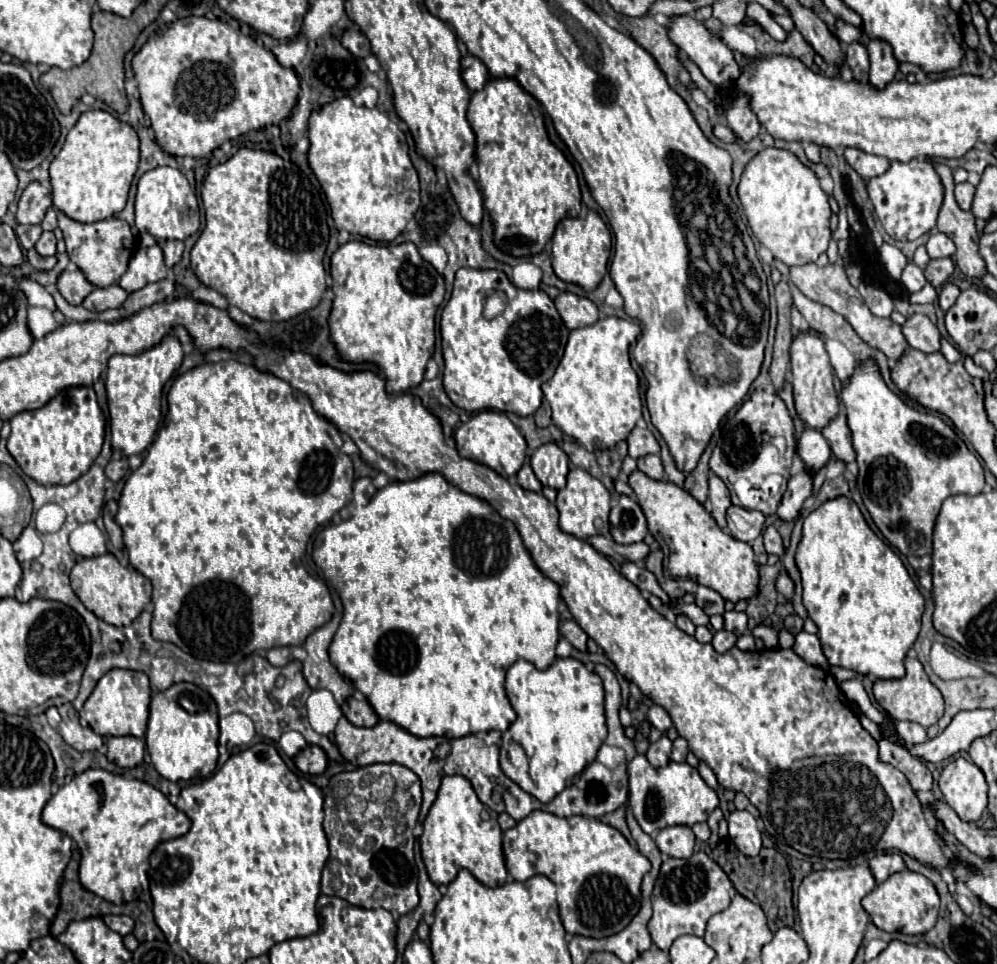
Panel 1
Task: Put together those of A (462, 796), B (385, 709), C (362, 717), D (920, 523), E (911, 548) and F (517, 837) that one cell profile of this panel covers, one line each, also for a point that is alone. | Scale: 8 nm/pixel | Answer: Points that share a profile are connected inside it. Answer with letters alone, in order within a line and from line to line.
A
B
C
D E
F

